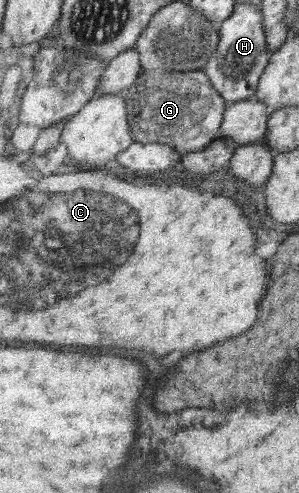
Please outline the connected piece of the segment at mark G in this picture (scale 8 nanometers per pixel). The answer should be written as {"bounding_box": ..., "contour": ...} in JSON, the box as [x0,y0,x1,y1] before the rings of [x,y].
{"bounding_box":[124,70,228,156],"contour":[[[205,70],[190,72],[144,71],[137,83],[124,92],[130,103],[130,118],[138,141],[173,145],[182,156],[203,151],[221,136],[228,102],[213,85]]]}

